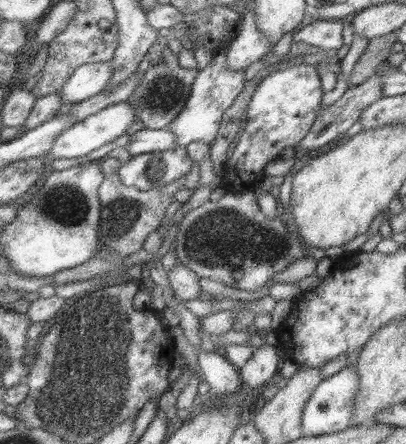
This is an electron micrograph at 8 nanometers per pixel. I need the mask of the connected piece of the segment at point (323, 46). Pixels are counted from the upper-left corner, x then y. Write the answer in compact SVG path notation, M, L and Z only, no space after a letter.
M315 20L294 32L292 43L304 43L330 53L342 42L342 23L338 20Z

